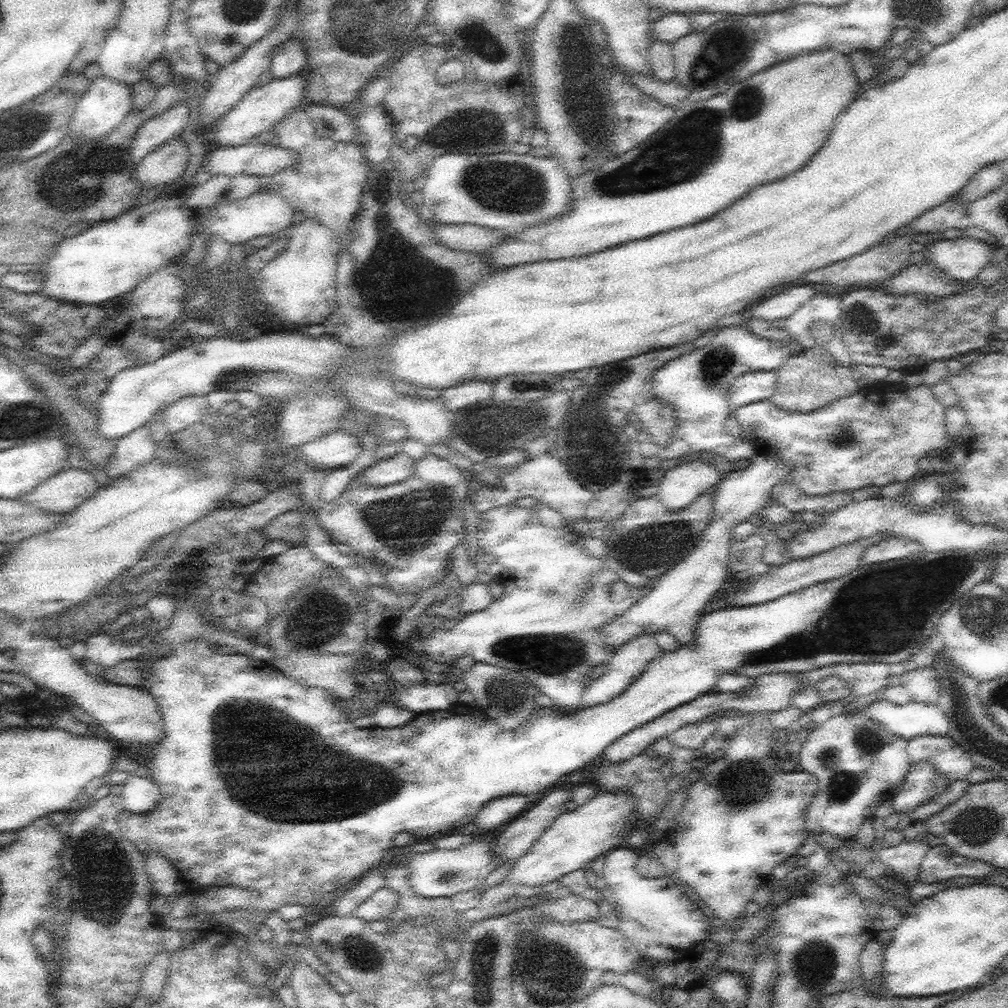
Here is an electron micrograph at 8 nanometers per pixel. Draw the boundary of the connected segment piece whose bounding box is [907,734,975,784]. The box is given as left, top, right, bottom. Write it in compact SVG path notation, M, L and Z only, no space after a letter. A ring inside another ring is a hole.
M948 734L942 736L922 735L907 740L911 764L930 761L938 772L945 774L951 784L966 779L974 770L975 762L970 753L955 743Z

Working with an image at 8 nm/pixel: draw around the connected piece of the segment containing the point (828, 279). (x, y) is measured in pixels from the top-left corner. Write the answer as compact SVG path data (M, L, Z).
M896 238L892 244L877 244L869 248L862 254L851 256L849 259L838 261L830 266L820 268L817 271L809 272L800 277L800 280L794 282L794 286L804 286L808 282L812 284L836 284L836 286L856 286L860 289L864 287L873 288L876 284L880 284L893 276L896 276L901 270L910 266L910 258L912 258L912 250L910 250L910 242L906 242L906 238Z

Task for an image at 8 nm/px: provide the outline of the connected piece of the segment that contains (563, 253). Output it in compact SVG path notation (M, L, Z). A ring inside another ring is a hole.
M826 49L825 51L812 51L805 55L800 55L794 58L789 58L784 62L774 64L773 67L766 68L765 71L757 72L748 80L733 84L729 89L714 95L714 98L706 100L706 102L694 102L694 104L686 104L682 106L674 118L666 124L661 130L644 140L642 144L638 144L624 152L620 158L606 162L602 168L586 172L578 178L571 178L571 209L565 212L562 216L557 216L548 222L542 224L531 224L519 230L507 231L507 236L503 241L496 246L493 246L489 252L484 252L483 255L495 266L518 266L524 263L538 262L539 260L560 260L584 255L592 255L595 252L604 251L607 248L617 247L618 245L629 243L635 240L642 240L649 236L657 235L658 232L666 232L682 227L701 223L703 220L709 219L720 212L732 206L737 200L741 200L743 196L749 194L761 187L763 184L773 183L775 180L788 176L797 170L800 170L809 162L810 159L826 144L830 133L839 120L839 116L856 100L857 95L862 91L861 80L856 77L850 57L843 52L834 49Z

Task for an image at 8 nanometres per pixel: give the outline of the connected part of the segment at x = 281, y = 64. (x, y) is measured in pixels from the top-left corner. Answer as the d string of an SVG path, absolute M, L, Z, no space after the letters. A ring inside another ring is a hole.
M298 37L283 42L275 50L270 68L272 78L288 78L307 69L307 54Z

